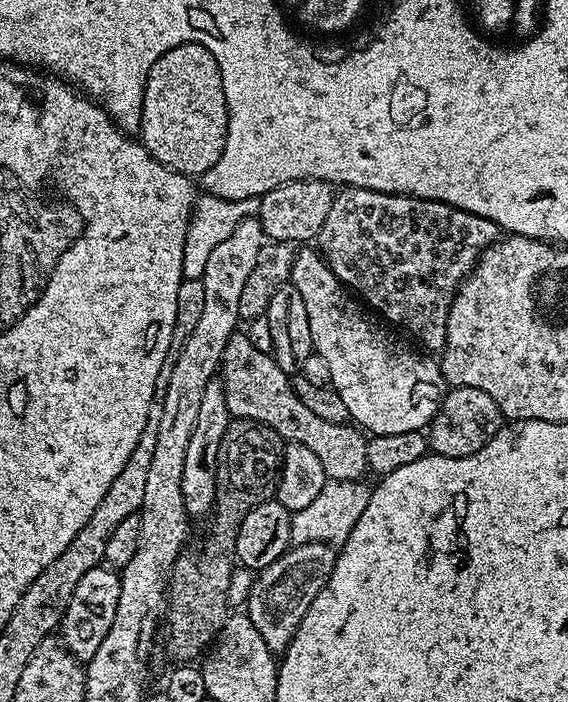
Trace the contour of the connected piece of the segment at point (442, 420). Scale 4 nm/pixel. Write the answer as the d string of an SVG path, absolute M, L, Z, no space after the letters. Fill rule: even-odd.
M449 387L444 393L444 401L436 412L436 417L426 429L428 447L435 455L446 458L462 458L482 450L490 438L506 423L504 411L490 398L490 394L482 394L482 390L473 388Z

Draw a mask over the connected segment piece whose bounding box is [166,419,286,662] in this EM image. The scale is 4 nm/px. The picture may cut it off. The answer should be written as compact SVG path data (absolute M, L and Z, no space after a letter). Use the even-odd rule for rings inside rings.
M233 419L228 425L216 467L216 505L210 513L209 536L181 550L166 581L168 648L180 659L177 661L188 662L191 656L203 653L230 615L228 591L232 588L238 526L242 526L242 518L246 518L254 506L275 497L285 443L277 432L262 422Z

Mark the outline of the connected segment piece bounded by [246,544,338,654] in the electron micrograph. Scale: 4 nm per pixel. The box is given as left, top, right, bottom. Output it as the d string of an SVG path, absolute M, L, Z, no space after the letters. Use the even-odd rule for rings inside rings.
M297 544L270 562L270 566L255 573L256 581L248 592L246 613L271 652L282 654L286 651L302 618L306 618L306 610L310 610L310 602L314 602L322 586L326 586L337 555L337 549L330 544Z

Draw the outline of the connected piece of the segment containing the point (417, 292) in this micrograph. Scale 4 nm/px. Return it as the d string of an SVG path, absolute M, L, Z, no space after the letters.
M344 188L333 195L330 214L326 214L326 222L322 222L322 230L316 235L315 243L318 245L320 255L324 257L324 261L330 266L330 270L334 270L336 277L344 283L345 288L355 293L373 313L381 312L385 316L383 319L393 329L399 330L401 333L409 332L417 340L415 343L421 349L427 350L432 354L439 354L444 351L450 308L454 302L456 293L460 291L460 284L471 274L472 268L480 260L480 255L491 244L495 244L497 240L501 239L501 236L502 230L494 222L490 222L490 218L482 218L478 214L470 214L466 210L455 208L446 202L427 200L426 198L418 198L417 196L399 196L398 194L390 194L389 192L366 190L365 188Z

